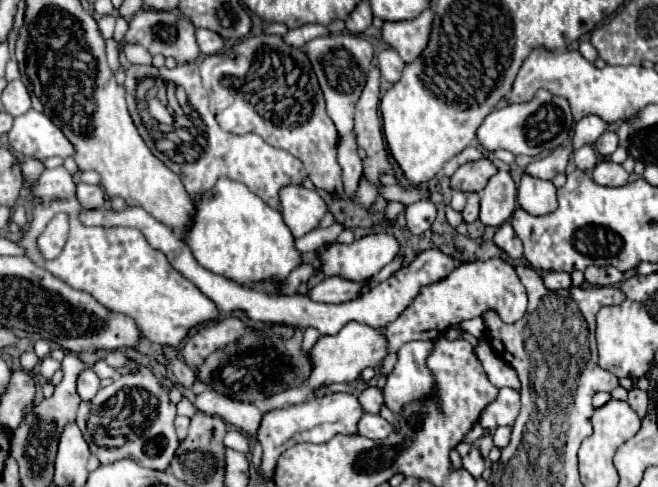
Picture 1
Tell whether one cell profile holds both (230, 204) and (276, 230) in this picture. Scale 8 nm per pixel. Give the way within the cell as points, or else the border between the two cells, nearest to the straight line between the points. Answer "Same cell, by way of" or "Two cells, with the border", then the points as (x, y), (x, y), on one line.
Same cell, by way of (255, 214)

